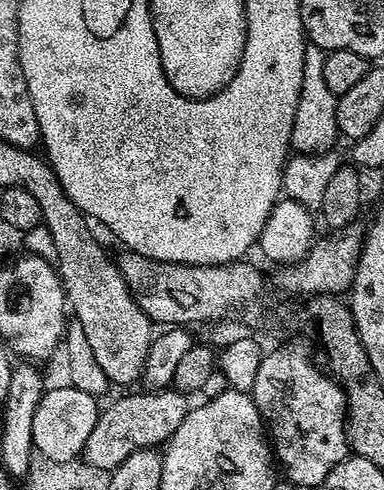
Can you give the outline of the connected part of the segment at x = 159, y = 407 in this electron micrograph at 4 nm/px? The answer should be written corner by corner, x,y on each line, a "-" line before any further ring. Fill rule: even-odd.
174,387
142,391
143,393
131,392
135,391
124,392
127,394
124,397
117,398
112,405
104,404
102,406
97,424
93,426
89,439
85,439
85,447
81,457
82,460
89,462
93,467
107,470
116,469
121,463
125,463
125,459
129,459
129,455
133,455
133,451
166,446
167,440
173,435
173,431
177,431
177,427
181,427
181,419
185,419
189,408
188,394
180,393

